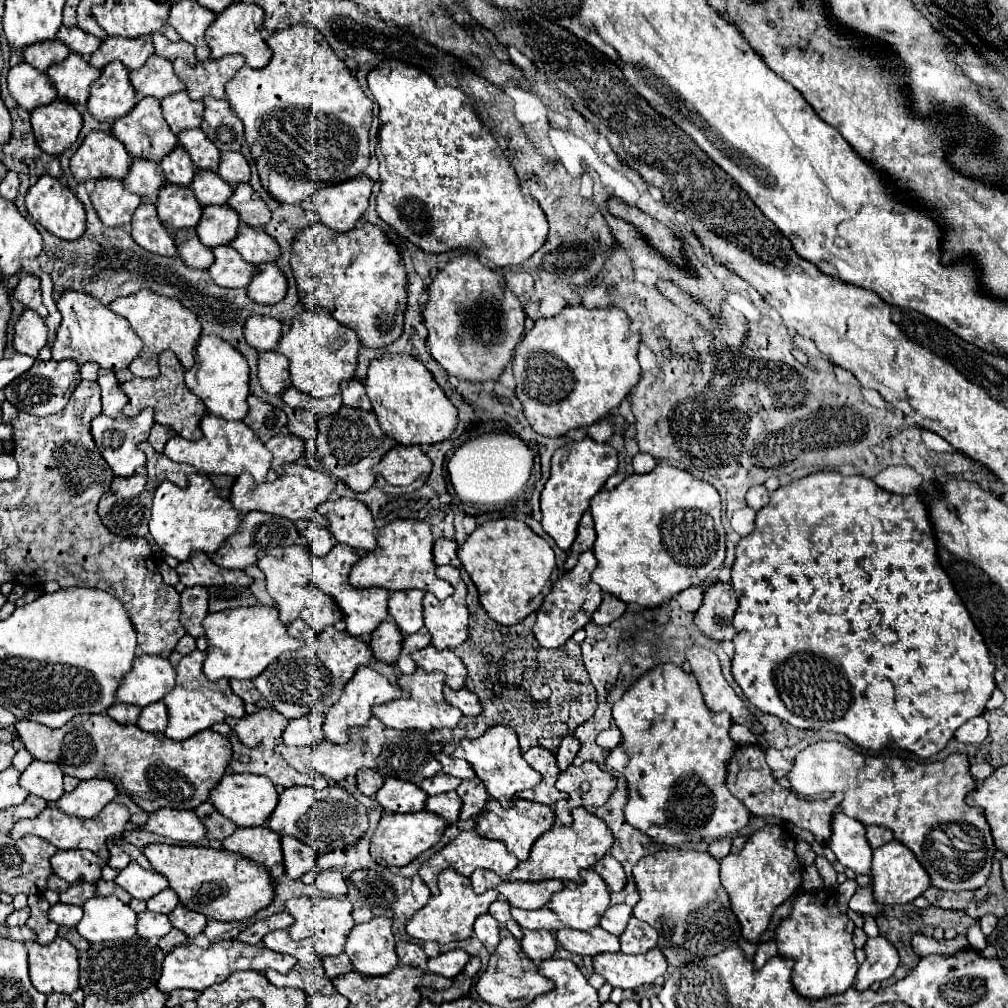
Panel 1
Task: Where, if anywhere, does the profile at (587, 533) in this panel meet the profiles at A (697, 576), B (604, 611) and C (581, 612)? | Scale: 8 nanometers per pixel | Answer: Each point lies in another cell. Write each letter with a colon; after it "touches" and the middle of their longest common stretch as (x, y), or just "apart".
A: touches (594, 528)
B: apart
C: touches (578, 559)

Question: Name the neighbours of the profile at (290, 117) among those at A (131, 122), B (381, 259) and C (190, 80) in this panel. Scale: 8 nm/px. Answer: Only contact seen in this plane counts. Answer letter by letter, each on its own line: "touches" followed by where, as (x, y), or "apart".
A: apart
B: touches (338, 231)
C: touches (231, 79)

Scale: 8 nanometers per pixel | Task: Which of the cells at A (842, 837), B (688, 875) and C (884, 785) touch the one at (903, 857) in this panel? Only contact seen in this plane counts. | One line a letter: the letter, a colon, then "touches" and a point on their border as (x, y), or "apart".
A: touches (871, 861)
B: apart
C: touches (915, 857)

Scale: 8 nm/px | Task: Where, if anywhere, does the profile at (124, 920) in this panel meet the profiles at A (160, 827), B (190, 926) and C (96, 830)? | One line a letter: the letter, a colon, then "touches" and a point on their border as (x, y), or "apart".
A: apart
B: apart
C: apart

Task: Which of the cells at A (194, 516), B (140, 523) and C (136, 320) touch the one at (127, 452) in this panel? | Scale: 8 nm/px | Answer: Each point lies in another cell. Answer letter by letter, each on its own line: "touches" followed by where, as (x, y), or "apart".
A: apart
B: touches (129, 475)
C: apart

